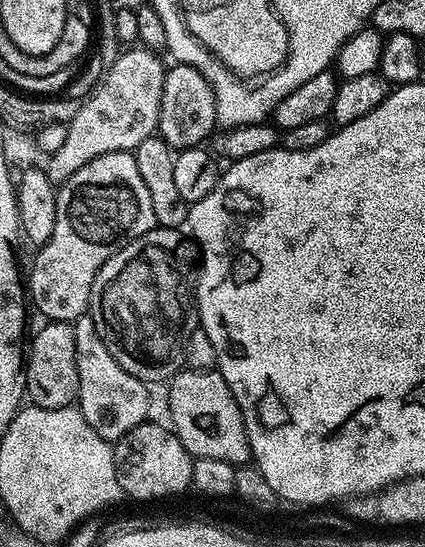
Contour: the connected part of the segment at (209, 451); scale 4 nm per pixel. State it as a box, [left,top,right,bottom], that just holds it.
[167,367,252,467]

